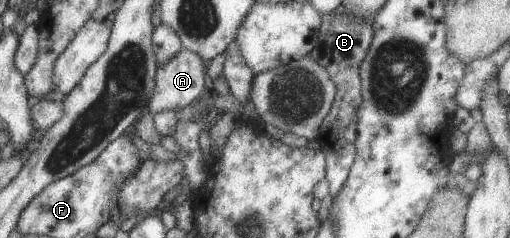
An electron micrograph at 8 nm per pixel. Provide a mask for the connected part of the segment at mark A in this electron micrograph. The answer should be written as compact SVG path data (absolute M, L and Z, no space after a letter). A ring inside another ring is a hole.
M184 47L156 73L156 84L149 102L153 113L177 111L203 95L207 83L207 66L201 55Z

